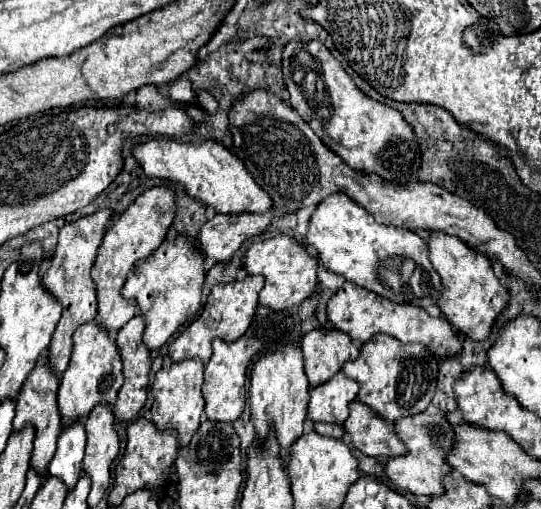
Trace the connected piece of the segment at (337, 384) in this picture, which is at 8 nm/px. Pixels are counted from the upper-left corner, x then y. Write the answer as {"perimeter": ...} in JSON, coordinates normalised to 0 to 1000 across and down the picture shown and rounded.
{"perimeter":[[[623,731],[616,747],[575,762],[571,802],[567,817],[579,829],[619,829],[634,833],[645,817],[645,794],[664,774],[664,754],[638,739],[634,731]]]}

